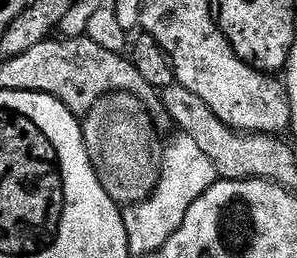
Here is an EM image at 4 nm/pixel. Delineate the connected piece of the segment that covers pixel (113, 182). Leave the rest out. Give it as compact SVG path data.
M109 93L99 98L91 107L91 111L84 114L81 134L87 147L87 155L91 159L91 167L95 167L95 175L99 183L103 183L107 195L111 195L113 201L122 207L128 207L146 201L153 194L161 174L161 155L159 144L157 145L159 130L145 104L135 99L135 95Z

